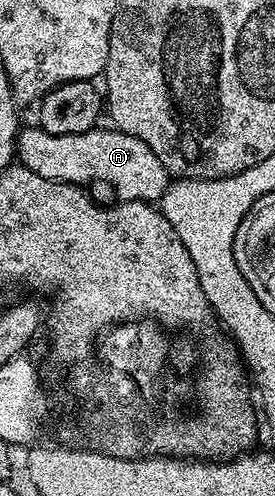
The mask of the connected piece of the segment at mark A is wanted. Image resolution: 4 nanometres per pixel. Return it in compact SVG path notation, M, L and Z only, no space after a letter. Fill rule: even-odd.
M38 126L24 127L17 137L17 160L22 167L33 170L33 174L41 174L46 180L60 180L66 184L87 186L90 180L104 180L113 191L116 192L120 201L145 200L155 202L163 195L169 183L169 173L166 166L133 134L125 134L114 127L96 126L81 134L49 134L45 129Z

